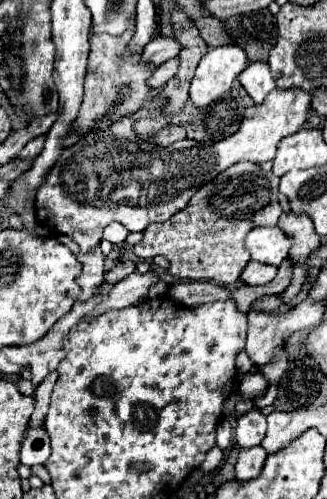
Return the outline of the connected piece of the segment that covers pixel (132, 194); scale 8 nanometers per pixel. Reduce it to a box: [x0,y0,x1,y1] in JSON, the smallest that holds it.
[36,90,310,254]

